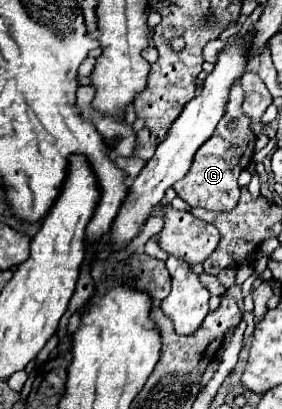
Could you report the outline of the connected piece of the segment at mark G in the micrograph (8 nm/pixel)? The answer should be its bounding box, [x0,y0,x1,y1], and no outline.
[173,82,257,212]

